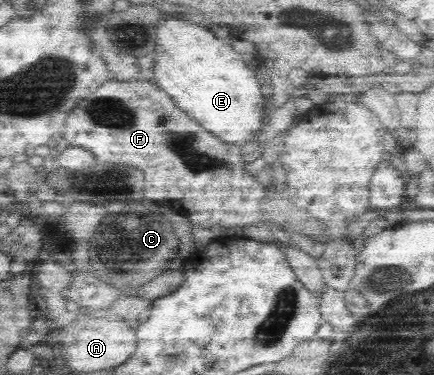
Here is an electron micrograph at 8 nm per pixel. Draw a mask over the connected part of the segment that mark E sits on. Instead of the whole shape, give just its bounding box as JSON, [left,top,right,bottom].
[156,16,266,145]

